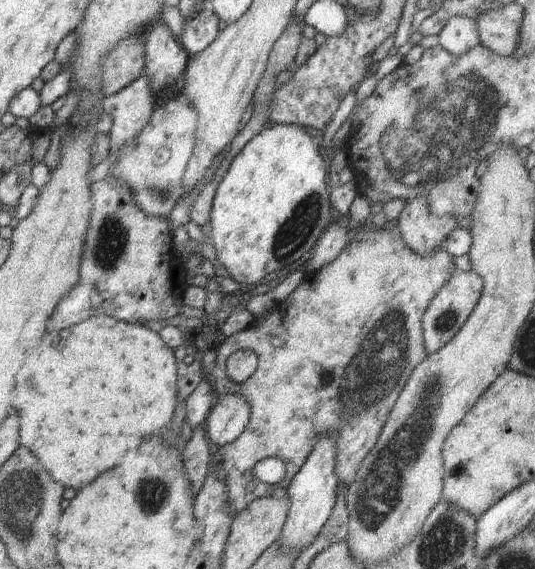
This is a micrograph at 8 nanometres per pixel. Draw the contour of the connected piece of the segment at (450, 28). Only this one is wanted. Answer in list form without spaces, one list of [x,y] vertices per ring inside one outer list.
[[[452,17],[440,36],[440,46],[448,53],[460,57],[481,44],[478,27],[468,17]]]

